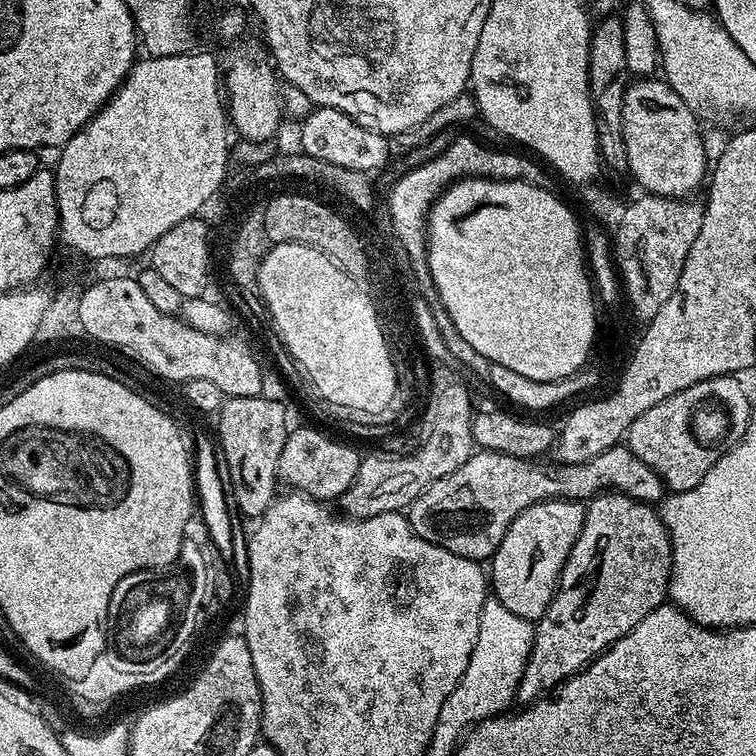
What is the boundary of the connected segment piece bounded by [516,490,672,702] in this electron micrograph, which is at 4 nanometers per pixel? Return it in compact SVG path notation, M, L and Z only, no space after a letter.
M611 490L592 497L584 509L582 534L578 534L578 542L574 542L574 550L570 550L564 569L560 571L556 593L552 596L550 606L535 621L530 658L516 691L516 700L539 700L563 684L568 677L588 667L601 652L608 651L614 642L618 642L618 638L634 630L634 626L638 626L638 622L642 622L650 610L658 610L658 606L666 603L671 577L672 543L659 511L653 505L643 504L640 500Z

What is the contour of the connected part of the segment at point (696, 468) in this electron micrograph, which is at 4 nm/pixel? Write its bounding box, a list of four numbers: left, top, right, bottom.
[626,375,754,492]

